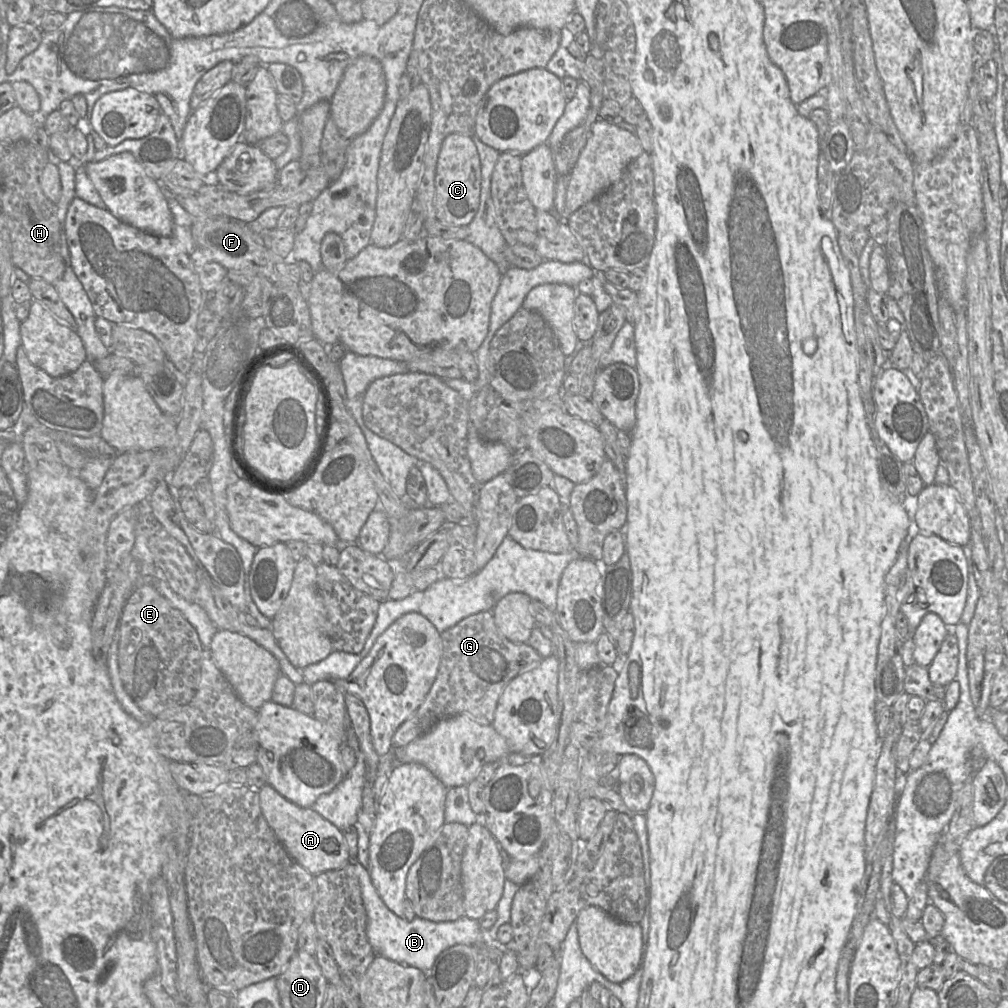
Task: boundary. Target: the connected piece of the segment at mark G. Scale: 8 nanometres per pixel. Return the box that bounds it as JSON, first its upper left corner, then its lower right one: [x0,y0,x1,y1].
[392,611,543,748]

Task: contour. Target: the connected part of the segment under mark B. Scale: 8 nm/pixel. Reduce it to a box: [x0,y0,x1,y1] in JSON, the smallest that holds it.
[353,859,519,972]

